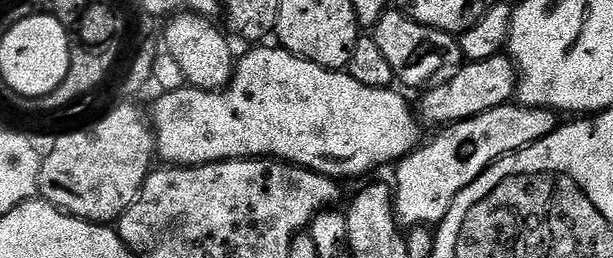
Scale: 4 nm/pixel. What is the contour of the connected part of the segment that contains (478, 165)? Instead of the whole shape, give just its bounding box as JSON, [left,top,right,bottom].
[394,102,558,225]

